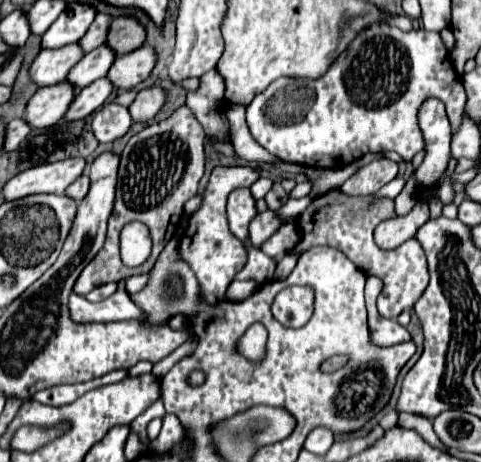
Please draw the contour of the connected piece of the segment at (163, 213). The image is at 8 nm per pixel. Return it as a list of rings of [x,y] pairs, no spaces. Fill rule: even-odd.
[[[187,106],[175,110],[171,118],[151,124],[139,134],[131,136],[131,140],[127,142],[121,154],[115,210],[113,210],[113,218],[109,218],[109,232],[105,246],[77,278],[73,286],[75,294],[85,296],[87,292],[91,292],[101,284],[119,282],[121,278],[133,274],[145,274],[153,268],[159,252],[167,244],[167,230],[171,228],[171,216],[181,214],[185,202],[199,192],[199,180],[205,174],[205,138],[207,136],[203,126],[197,122],[197,118]],[[131,220],[145,222],[153,234],[153,254],[149,256],[149,262],[145,262],[145,266],[137,266],[137,268],[127,268],[121,262],[119,246],[117,246],[121,226],[125,226]]]

